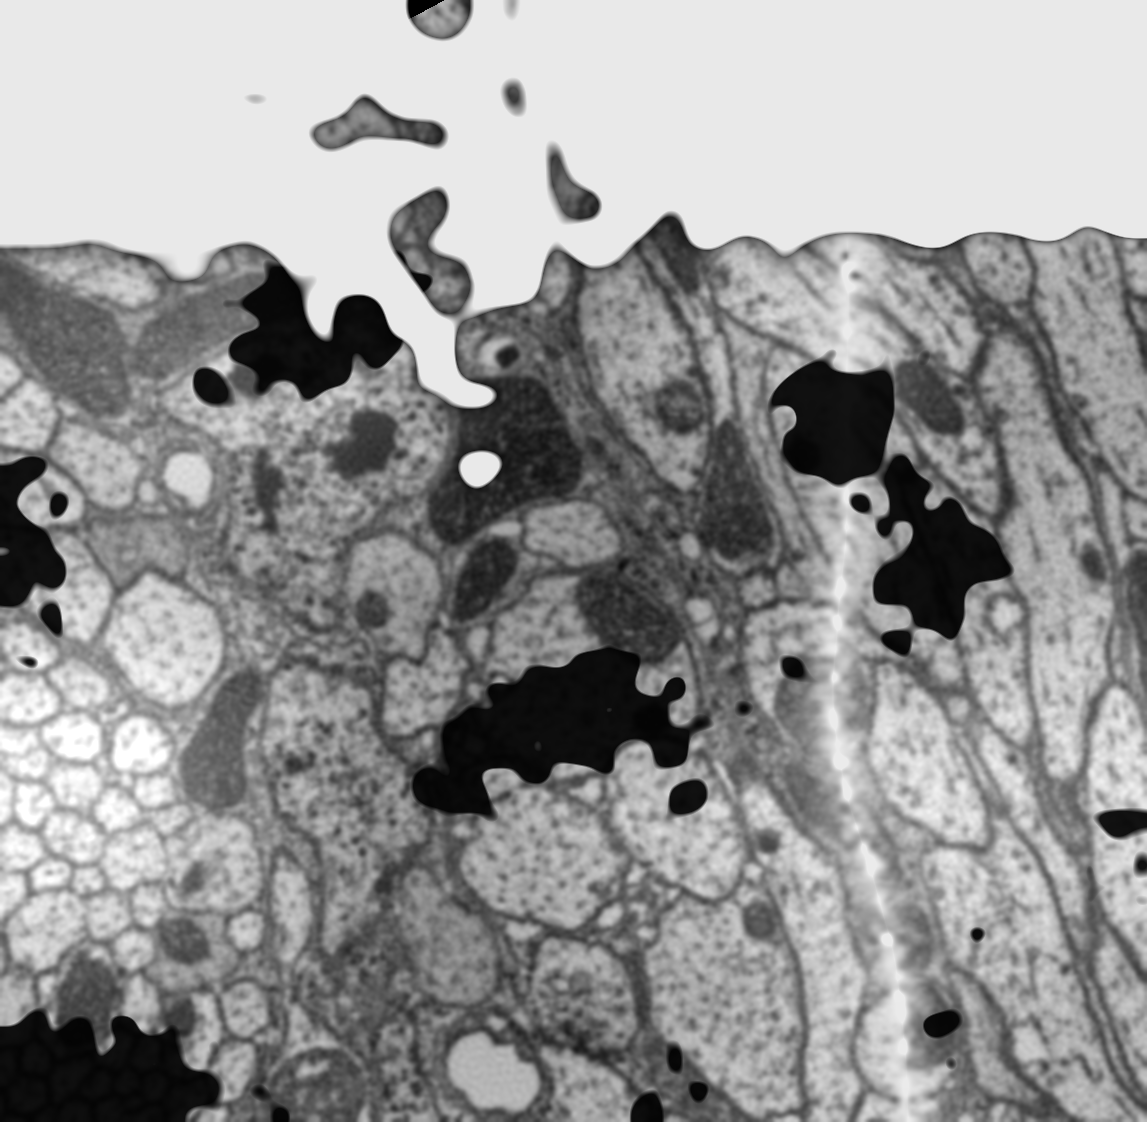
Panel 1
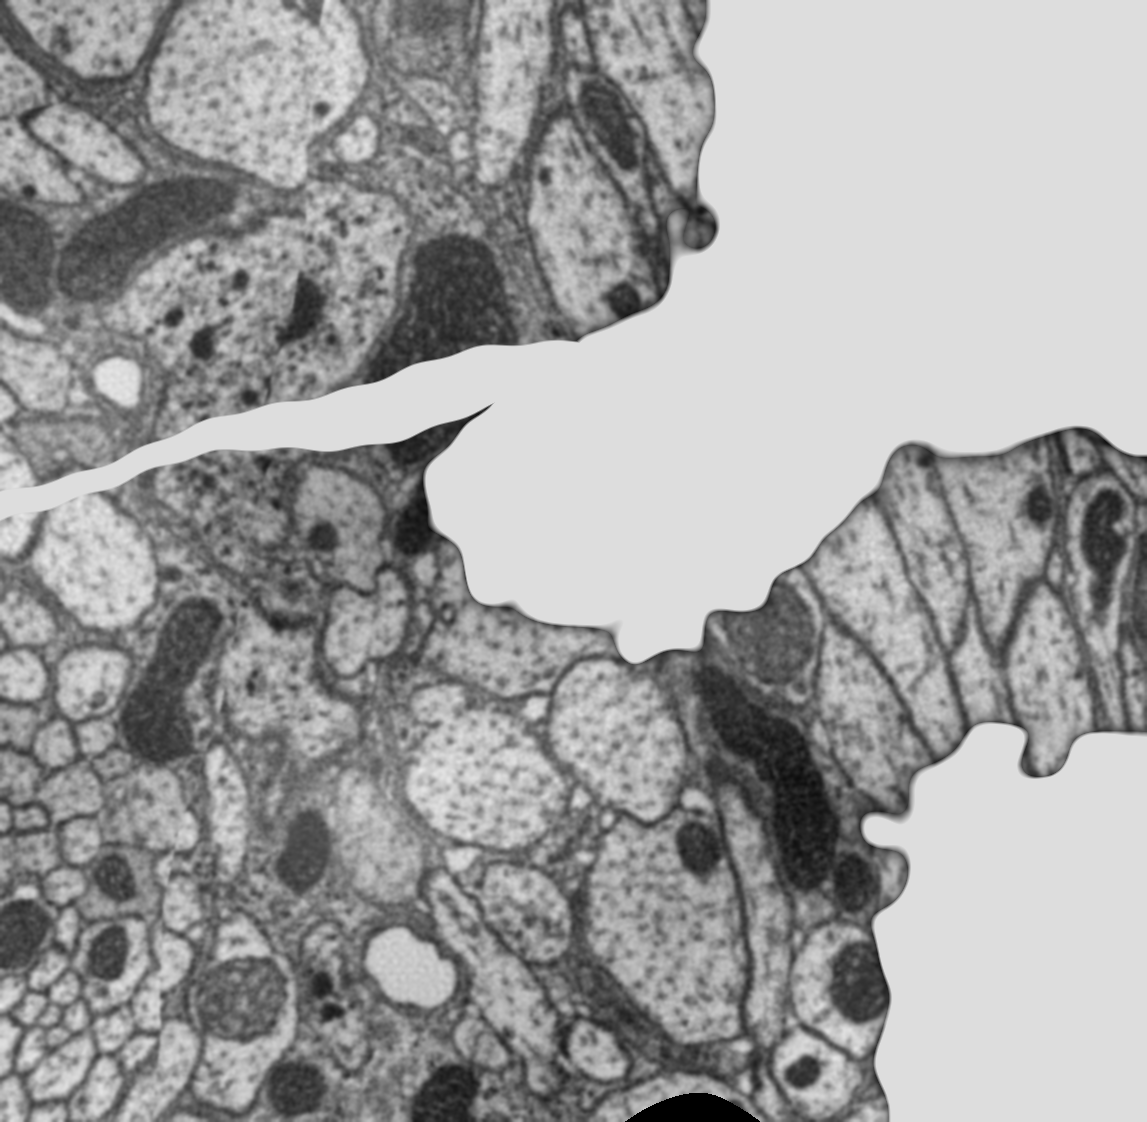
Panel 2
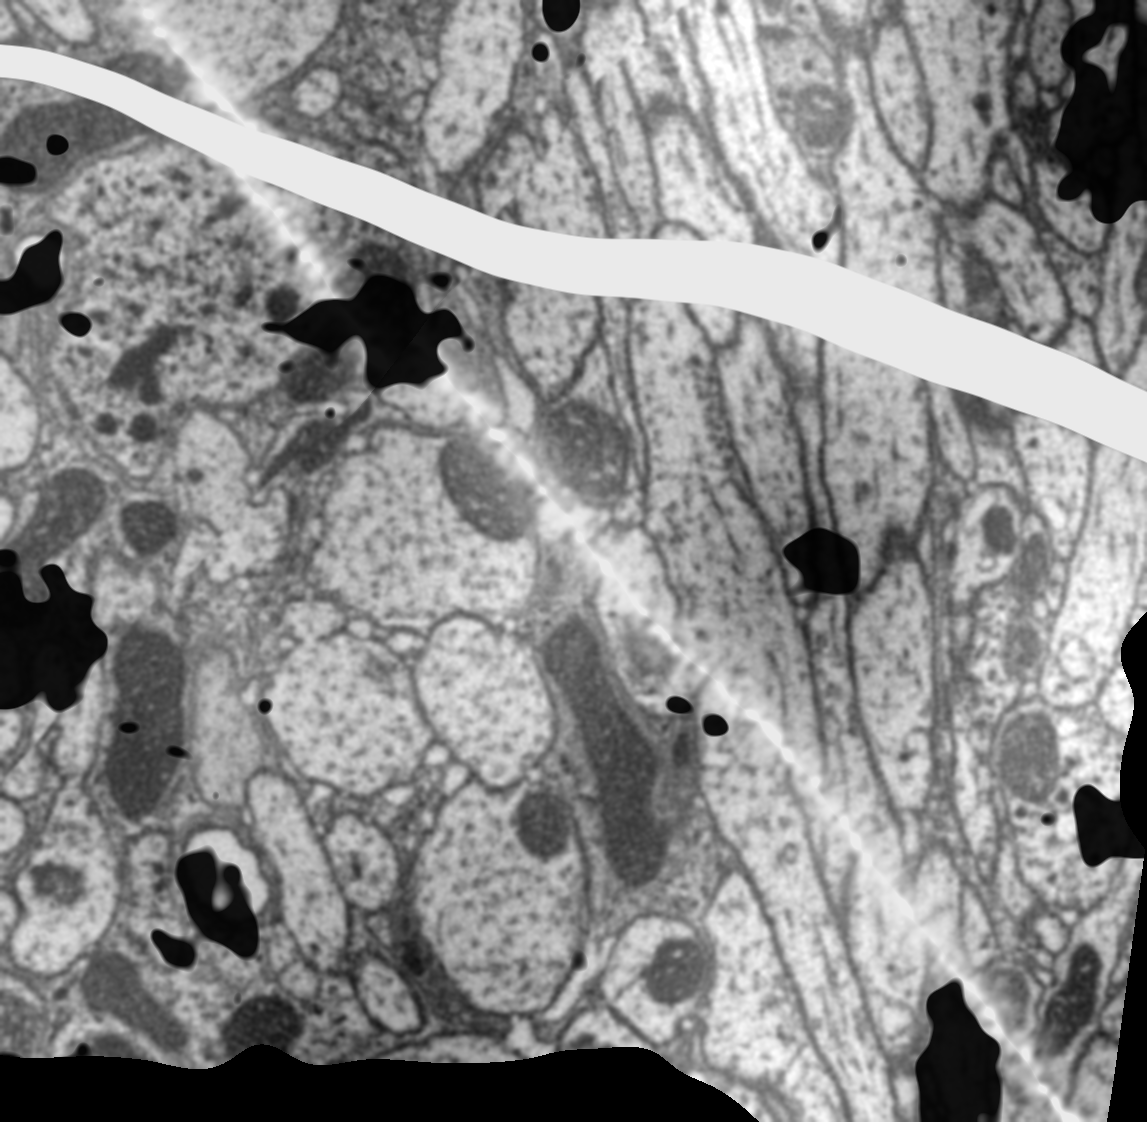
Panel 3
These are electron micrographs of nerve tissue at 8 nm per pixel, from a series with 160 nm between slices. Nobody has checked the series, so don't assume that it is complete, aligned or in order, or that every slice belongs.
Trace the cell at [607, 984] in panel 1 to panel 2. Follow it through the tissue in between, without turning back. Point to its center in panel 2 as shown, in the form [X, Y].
[531, 915]

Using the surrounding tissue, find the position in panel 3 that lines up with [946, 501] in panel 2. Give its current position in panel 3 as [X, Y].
[829, 519]

